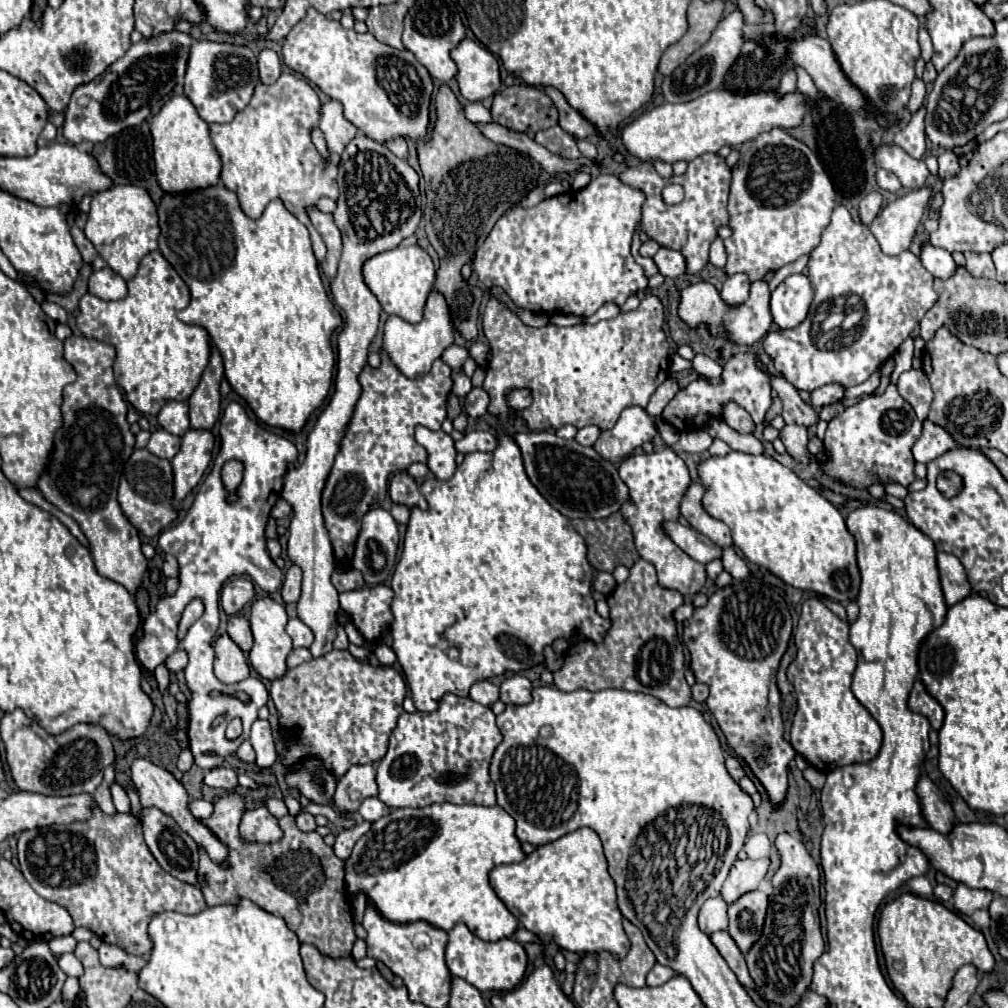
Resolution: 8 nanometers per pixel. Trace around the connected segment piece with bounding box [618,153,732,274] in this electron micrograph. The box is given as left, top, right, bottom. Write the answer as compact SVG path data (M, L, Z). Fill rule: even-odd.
M706 153L688 162L686 174L672 178L662 178L654 170L652 162L640 162L638 166L626 168L618 178L620 182L644 192L646 202L642 204L642 230L648 234L648 238L664 248L678 250L686 260L686 274L698 274L708 264L708 250L710 244L718 238L718 228L727 225L730 218L726 202L729 197L732 170L725 159L716 153ZM670 182L684 186L684 202L668 206L662 200L662 188Z

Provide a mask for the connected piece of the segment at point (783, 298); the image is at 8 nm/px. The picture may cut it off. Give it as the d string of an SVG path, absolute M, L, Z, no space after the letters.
M792 274L788 276L778 288L772 292L770 312L774 322L786 330L796 328L808 316L810 304L814 298L814 290L806 274Z

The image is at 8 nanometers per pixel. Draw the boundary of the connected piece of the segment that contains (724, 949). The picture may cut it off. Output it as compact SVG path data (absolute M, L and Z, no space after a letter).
M714 932L710 936L710 940L716 946L716 950L720 952L720 956L726 960L726 964L730 966L730 970L736 974L736 978L740 980L740 984L746 986L746 988L750 988L752 986L752 978L748 974L744 954L740 952L740 948L732 940L732 936L728 932Z

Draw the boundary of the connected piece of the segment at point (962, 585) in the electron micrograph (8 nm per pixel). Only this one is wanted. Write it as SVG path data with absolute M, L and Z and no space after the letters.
M938 552L938 570L940 570L942 592L944 592L944 598L946 598L948 606L952 606L952 604L956 604L962 598L972 594L972 588L966 580L964 566L954 554Z

